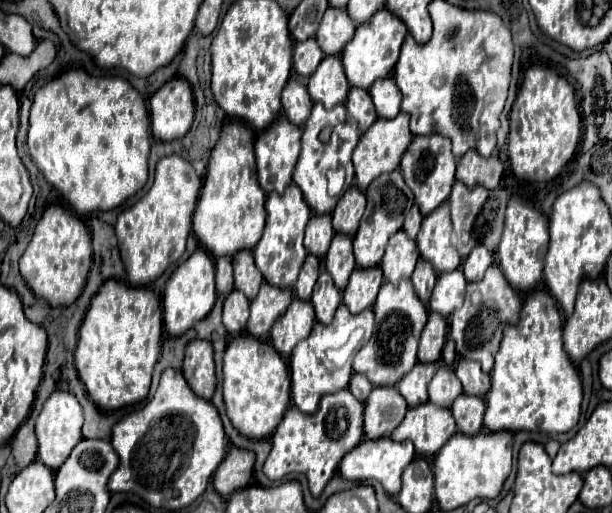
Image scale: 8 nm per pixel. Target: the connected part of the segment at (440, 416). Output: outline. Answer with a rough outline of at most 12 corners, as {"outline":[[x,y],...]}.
{"outline":[[409,408],[391,434],[431,458],[455,434],[451,410]]}

